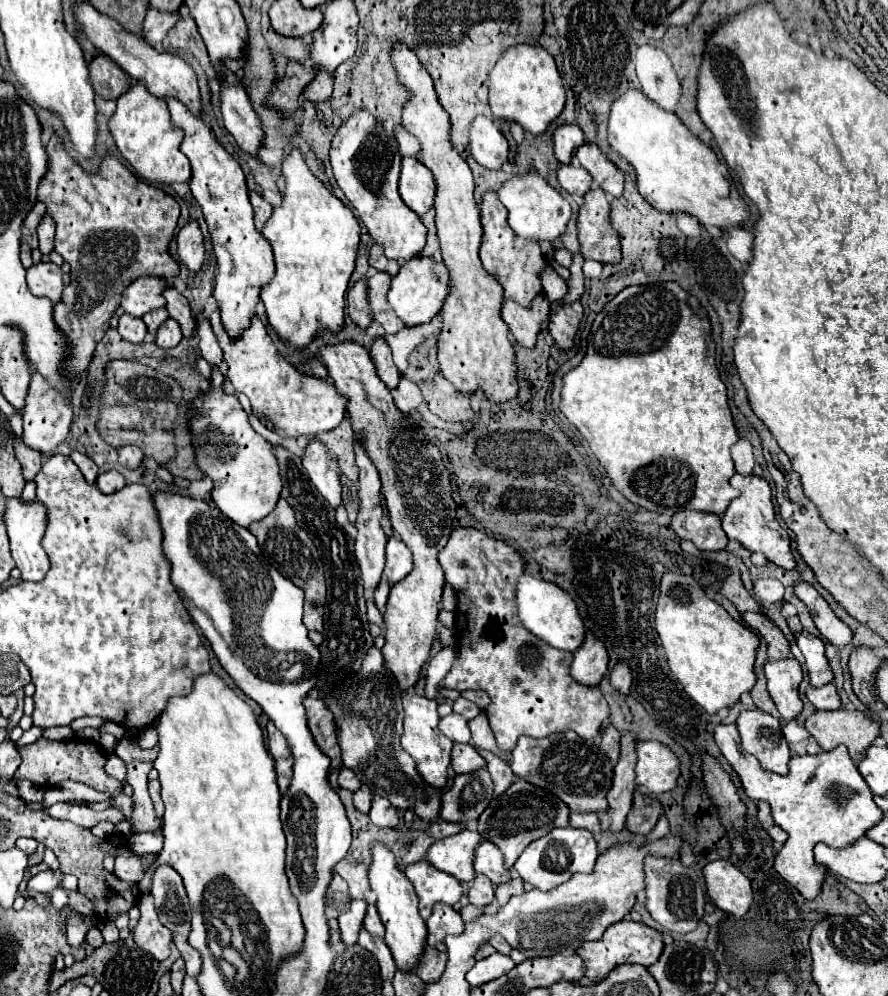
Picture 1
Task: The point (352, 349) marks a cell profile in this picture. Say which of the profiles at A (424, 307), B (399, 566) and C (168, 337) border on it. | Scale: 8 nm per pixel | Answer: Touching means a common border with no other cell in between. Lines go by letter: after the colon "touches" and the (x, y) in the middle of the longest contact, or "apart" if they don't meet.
A: apart
B: touches (411, 558)
C: apart

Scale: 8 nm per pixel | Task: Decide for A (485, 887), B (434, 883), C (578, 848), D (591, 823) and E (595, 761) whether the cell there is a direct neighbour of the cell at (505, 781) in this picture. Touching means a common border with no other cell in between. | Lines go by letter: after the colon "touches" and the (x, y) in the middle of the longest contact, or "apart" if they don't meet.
A: apart
B: apart
C: apart
D: apart
E: touches (512, 770)

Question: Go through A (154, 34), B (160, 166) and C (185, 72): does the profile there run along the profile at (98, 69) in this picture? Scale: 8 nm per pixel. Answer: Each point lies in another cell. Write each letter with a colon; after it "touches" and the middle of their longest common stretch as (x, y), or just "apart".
A: apart
B: touches (125, 91)
C: touches (117, 64)

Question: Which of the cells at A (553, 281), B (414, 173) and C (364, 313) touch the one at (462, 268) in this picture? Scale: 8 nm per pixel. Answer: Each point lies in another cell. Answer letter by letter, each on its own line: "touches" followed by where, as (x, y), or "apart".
A: apart
B: touches (432, 177)
C: apart

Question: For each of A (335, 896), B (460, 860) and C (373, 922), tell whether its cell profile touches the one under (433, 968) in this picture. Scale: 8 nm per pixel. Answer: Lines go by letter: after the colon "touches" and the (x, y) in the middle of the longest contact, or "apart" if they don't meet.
A: apart
B: apart
C: apart

